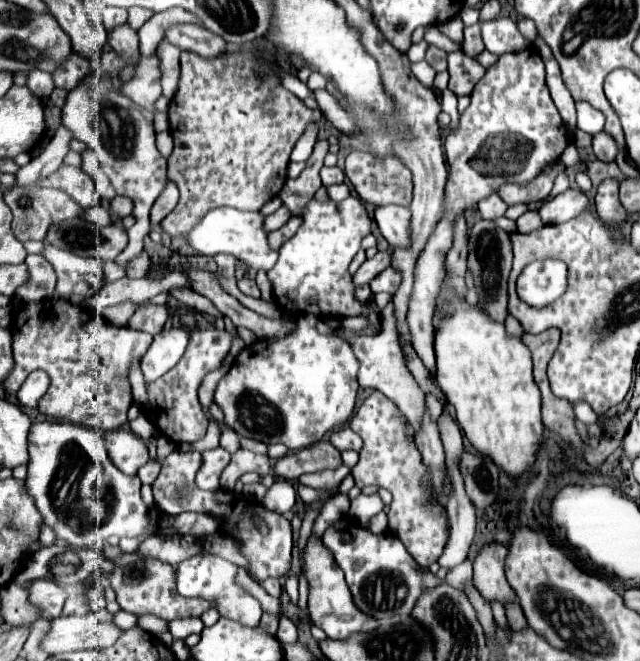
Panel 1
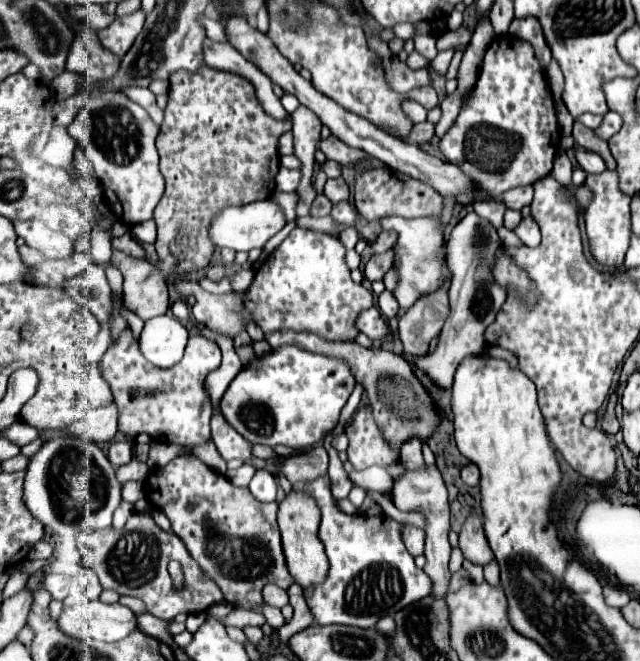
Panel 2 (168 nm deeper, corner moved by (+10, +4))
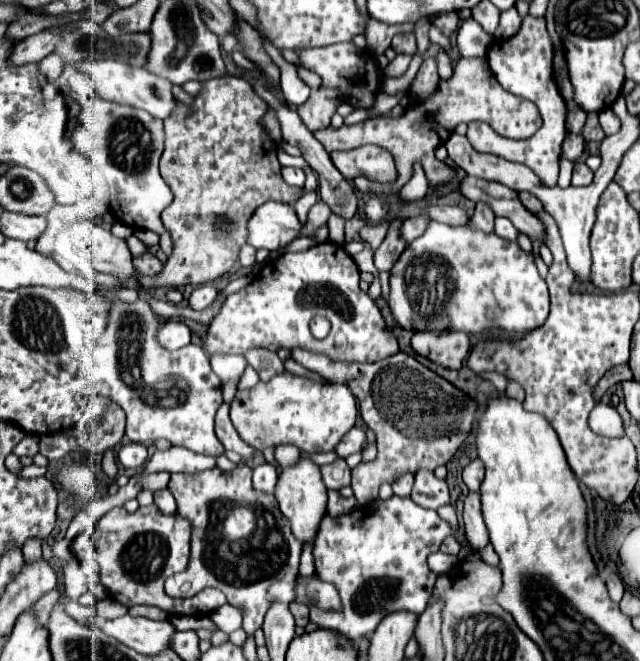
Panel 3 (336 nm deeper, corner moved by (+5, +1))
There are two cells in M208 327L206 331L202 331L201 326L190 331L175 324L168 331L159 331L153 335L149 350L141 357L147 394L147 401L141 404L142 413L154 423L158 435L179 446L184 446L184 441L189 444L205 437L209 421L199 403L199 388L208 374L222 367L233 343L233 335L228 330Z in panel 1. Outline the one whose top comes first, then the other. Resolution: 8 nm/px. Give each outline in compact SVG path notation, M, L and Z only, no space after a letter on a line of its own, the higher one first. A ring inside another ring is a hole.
M179 324L153 335L149 350L141 357L143 380L153 382L171 371L186 354L190 335L190 329Z
M201 326L192 329L186 354L181 361L157 380L145 382L147 401L141 404L142 413L154 423L158 435L179 446L184 446L184 441L189 444L205 437L209 421L199 403L199 388L208 374L222 367L233 343L233 335L228 330L218 331L212 326L208 327L206 331L202 331Z

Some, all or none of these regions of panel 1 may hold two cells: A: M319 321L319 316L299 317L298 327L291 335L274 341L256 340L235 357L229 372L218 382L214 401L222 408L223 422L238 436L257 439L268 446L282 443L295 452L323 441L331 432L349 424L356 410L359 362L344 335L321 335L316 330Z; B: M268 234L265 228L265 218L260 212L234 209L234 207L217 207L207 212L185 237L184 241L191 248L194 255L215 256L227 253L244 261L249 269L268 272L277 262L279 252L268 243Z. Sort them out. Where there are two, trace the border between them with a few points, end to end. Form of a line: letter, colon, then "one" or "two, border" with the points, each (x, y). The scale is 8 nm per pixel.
A: one
B: one

